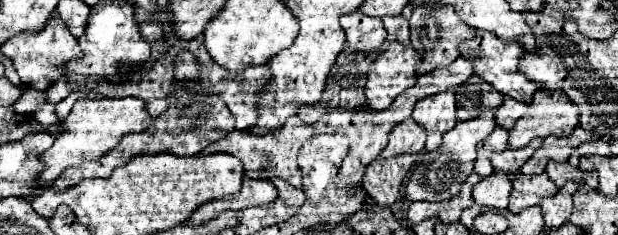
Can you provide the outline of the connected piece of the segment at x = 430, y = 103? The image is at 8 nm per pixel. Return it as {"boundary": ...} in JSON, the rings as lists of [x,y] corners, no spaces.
{"boundary":[[[447,89],[443,93],[435,93],[431,97],[425,97],[417,101],[413,115],[411,115],[419,125],[425,127],[427,131],[427,143],[425,149],[437,149],[443,141],[443,133],[455,127],[457,117],[455,117],[455,91]]]}

